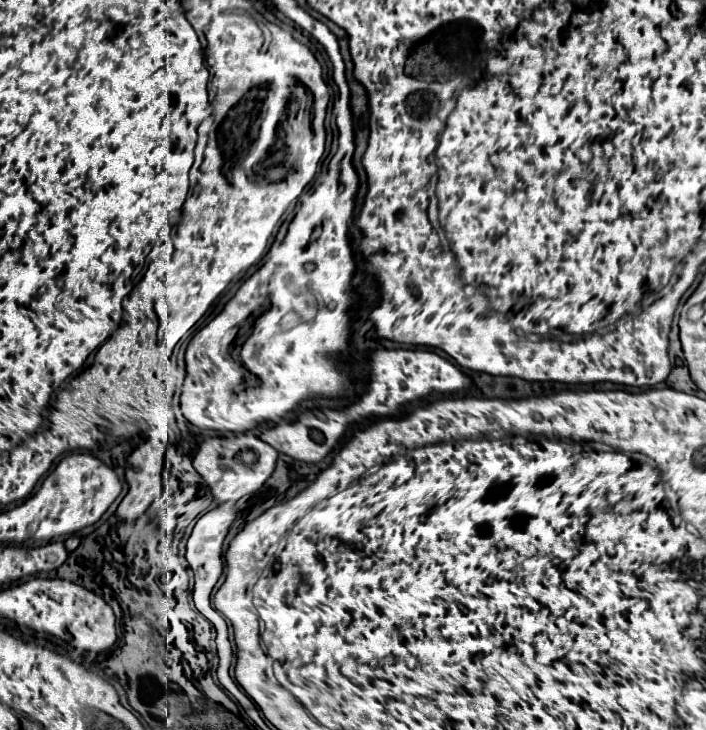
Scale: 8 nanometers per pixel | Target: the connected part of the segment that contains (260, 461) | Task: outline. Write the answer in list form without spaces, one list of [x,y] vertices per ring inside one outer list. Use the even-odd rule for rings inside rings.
[[[249,431],[239,435],[203,439],[197,447],[193,467],[209,485],[215,501],[225,503],[225,501],[239,501],[243,495],[261,489],[261,485],[273,473],[275,461],[277,461],[277,451]]]

